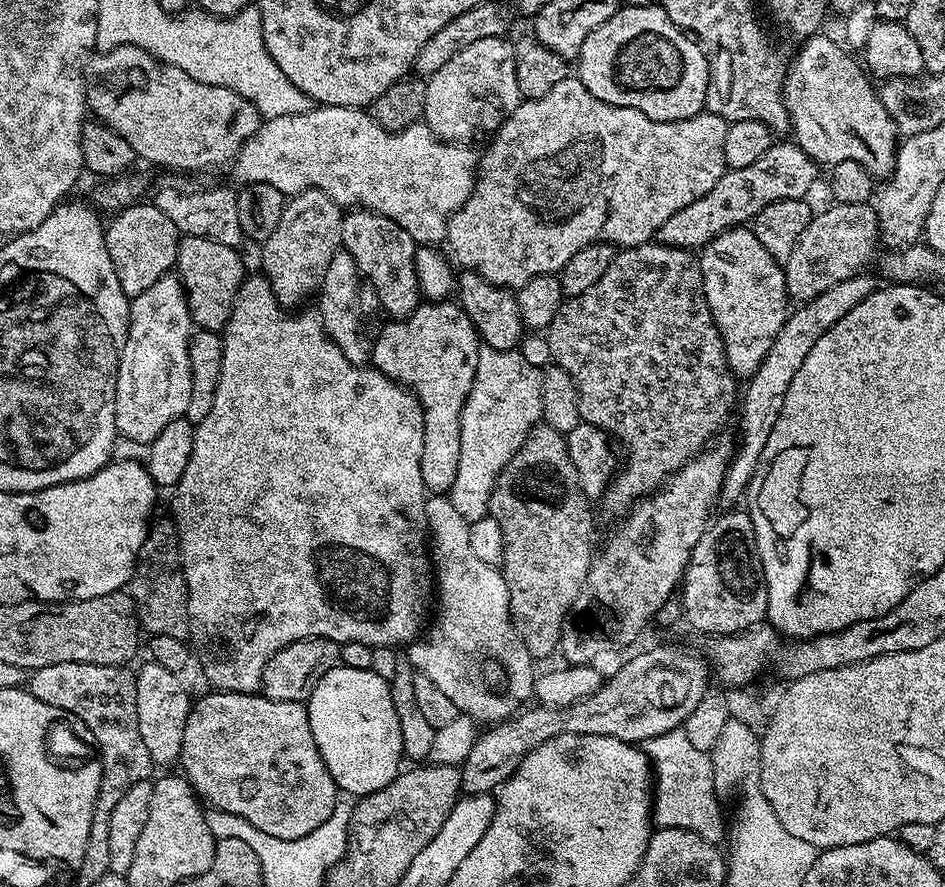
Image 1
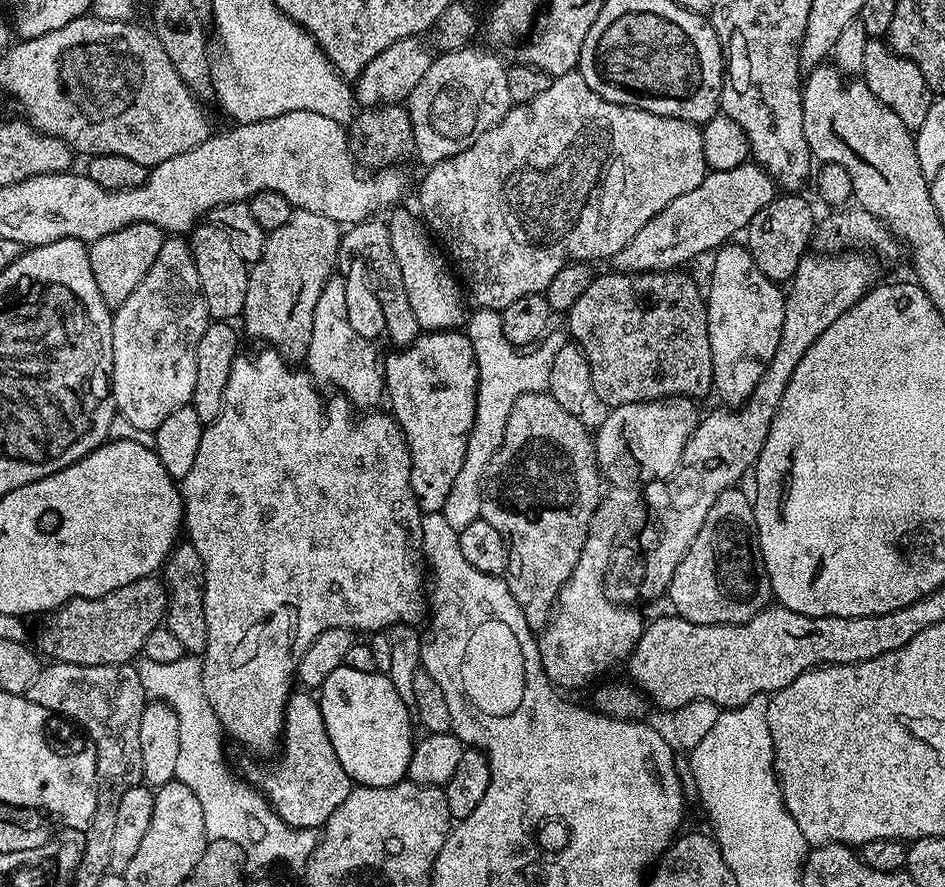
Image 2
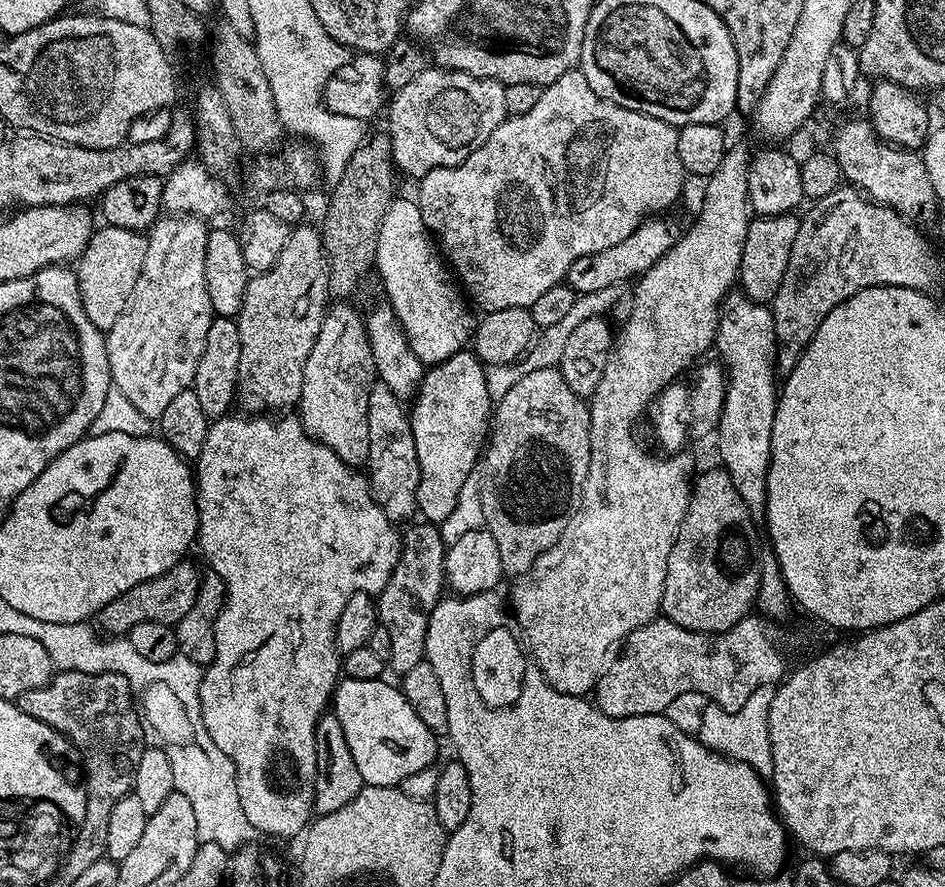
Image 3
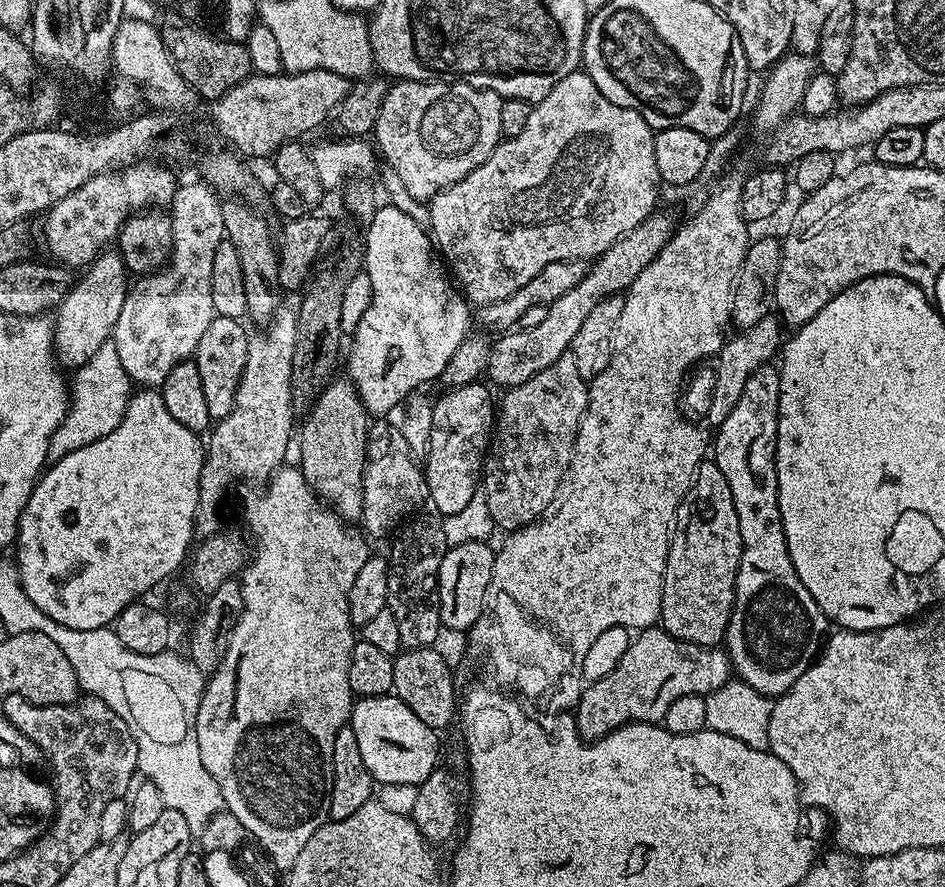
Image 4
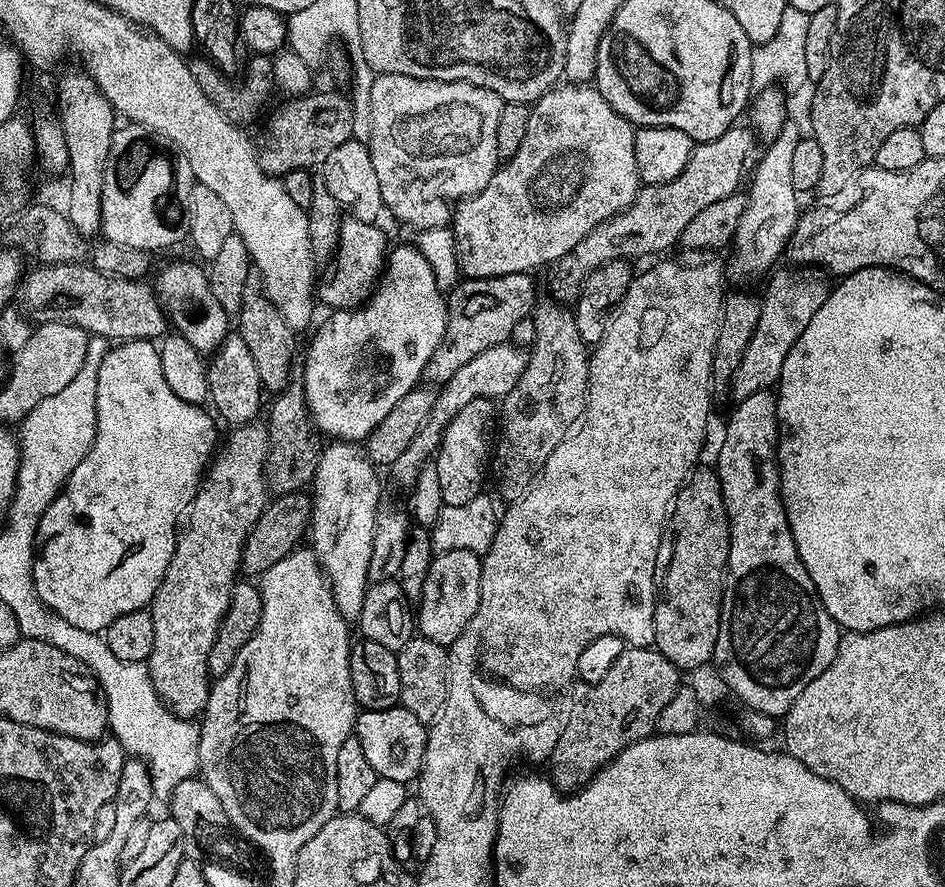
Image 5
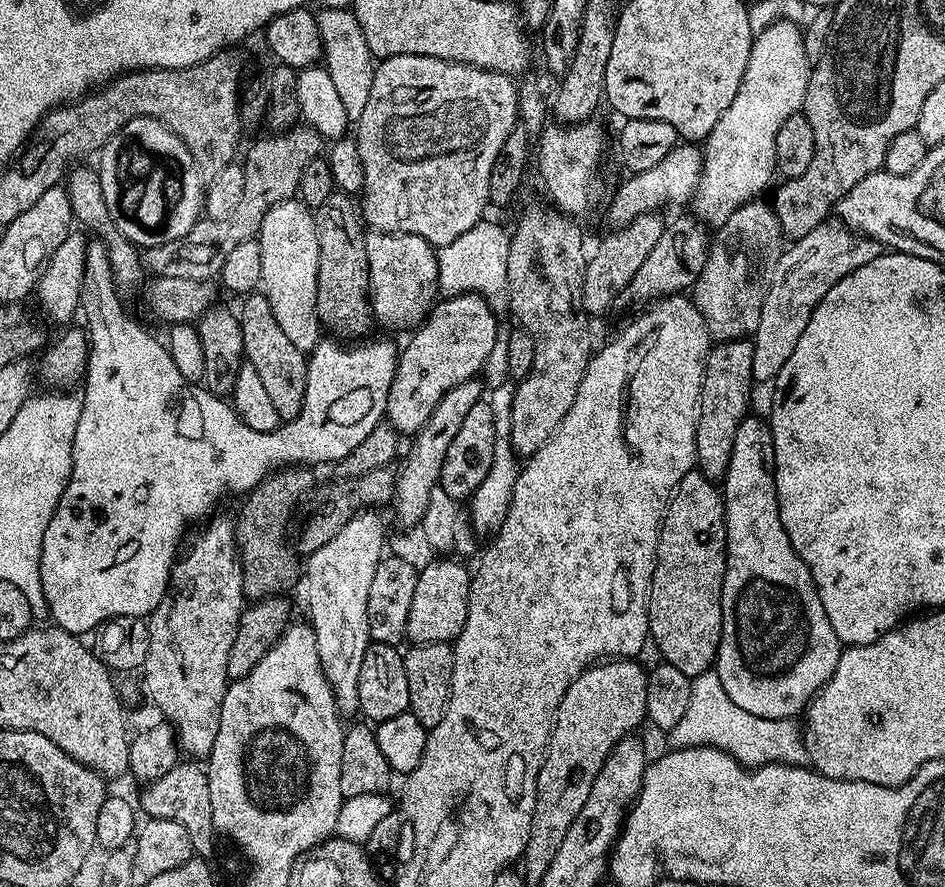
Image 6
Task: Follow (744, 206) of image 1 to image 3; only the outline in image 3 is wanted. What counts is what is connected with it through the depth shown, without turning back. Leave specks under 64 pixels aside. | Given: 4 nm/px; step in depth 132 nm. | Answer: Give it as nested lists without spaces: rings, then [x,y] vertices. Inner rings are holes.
[[[649,218],[639,224],[630,234],[630,238],[622,238],[618,246],[606,246],[606,250],[598,250],[598,254],[586,254],[570,266],[566,283],[578,294],[591,294],[594,290],[602,290],[605,286],[615,284],[628,284],[643,276],[656,262],[676,243],[677,233],[672,233],[672,228],[664,218]]]

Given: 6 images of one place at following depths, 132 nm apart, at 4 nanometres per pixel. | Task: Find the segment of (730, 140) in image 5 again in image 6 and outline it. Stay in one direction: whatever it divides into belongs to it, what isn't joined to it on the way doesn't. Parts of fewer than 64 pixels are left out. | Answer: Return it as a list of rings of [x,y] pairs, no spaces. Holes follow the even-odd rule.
[[[677,142],[674,150],[670,150],[670,154],[666,154],[666,158],[658,162],[658,166],[629,175],[629,180],[624,180],[617,186],[616,193],[608,204],[609,222],[612,226],[623,226],[647,212],[659,213],[660,208],[687,205],[696,191],[703,165],[704,153],[695,143]]]

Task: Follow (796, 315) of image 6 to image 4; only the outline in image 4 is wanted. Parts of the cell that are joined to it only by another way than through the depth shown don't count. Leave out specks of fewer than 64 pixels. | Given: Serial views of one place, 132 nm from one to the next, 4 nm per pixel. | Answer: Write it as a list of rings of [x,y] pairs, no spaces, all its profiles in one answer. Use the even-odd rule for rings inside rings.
[[[769,314],[766,318],[762,318],[762,322],[754,322],[754,326],[737,331],[735,333],[737,336],[733,340],[732,337],[725,339],[723,348],[720,349],[714,360],[716,377],[712,380],[712,397],[708,400],[708,420],[712,423],[712,426],[719,426],[722,422],[726,422],[730,410],[734,410],[734,406],[738,406],[738,398],[742,398],[742,389],[746,387],[746,378],[750,378],[750,374],[754,374],[754,370],[758,370],[763,364],[777,359],[782,348],[780,328],[782,329],[782,321],[779,315]]]

